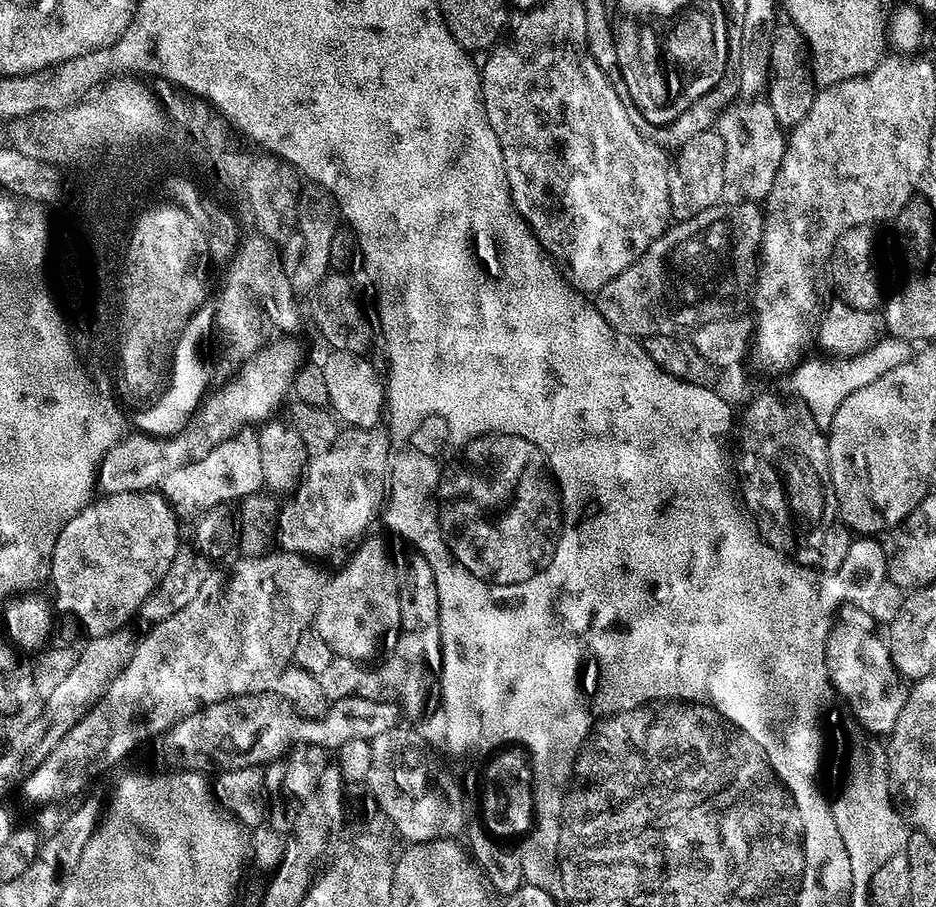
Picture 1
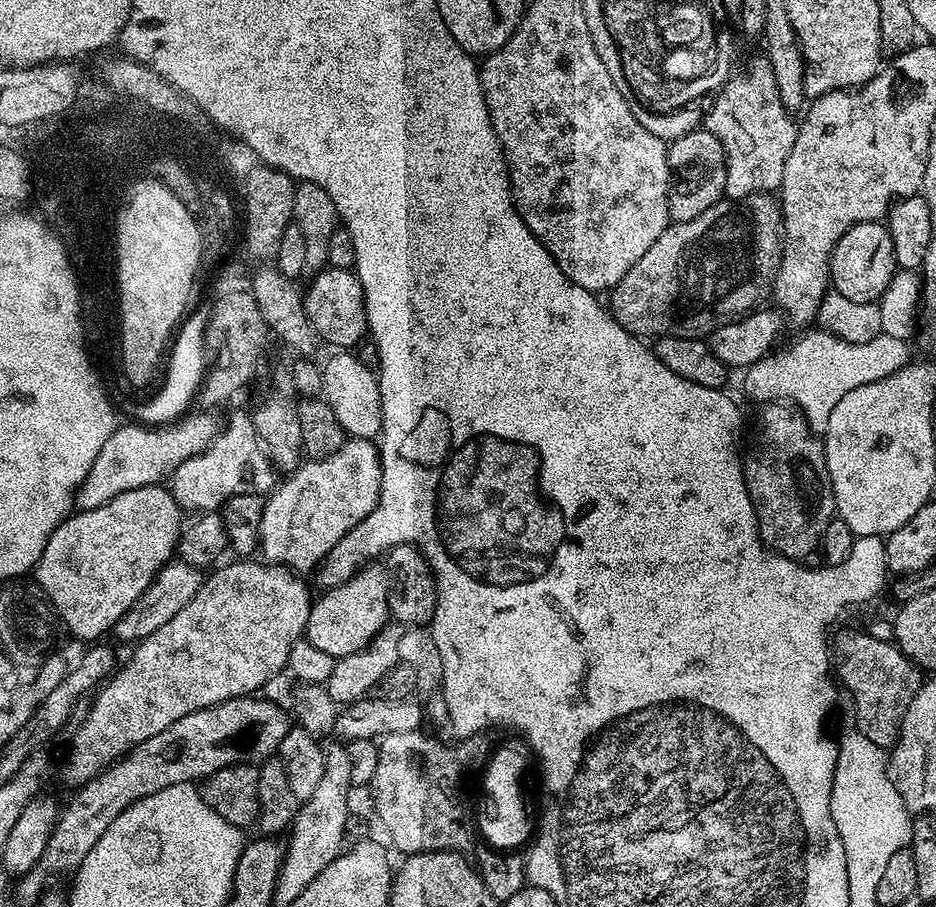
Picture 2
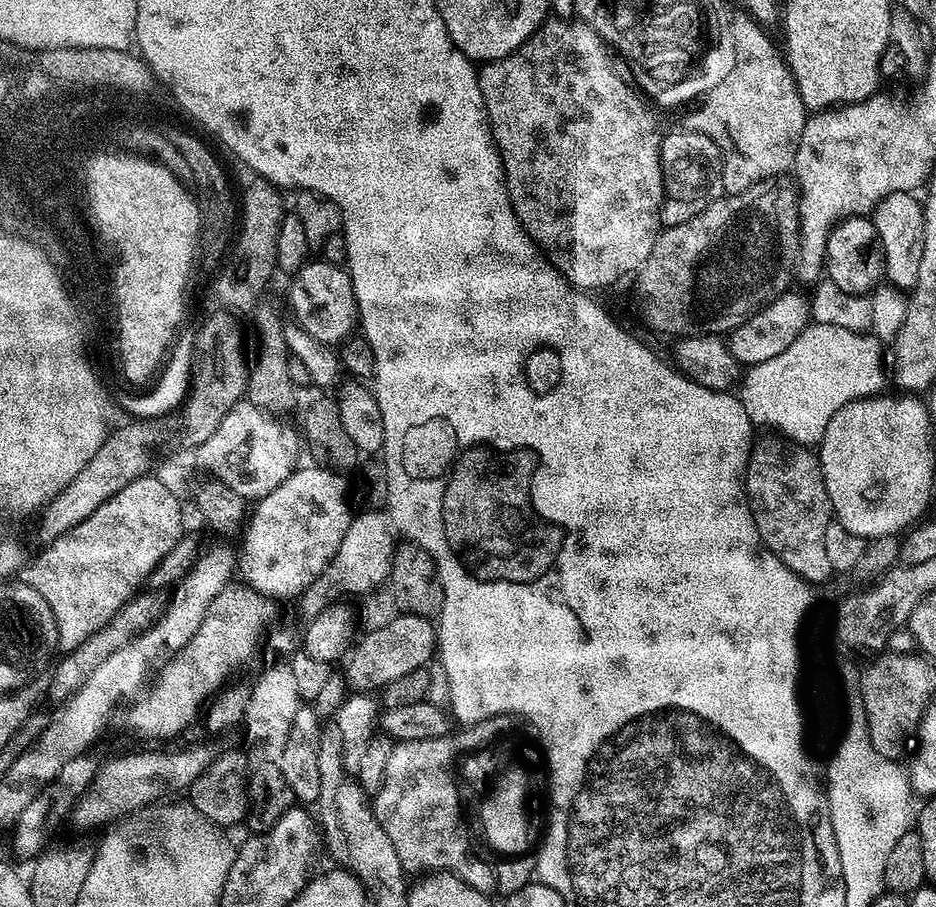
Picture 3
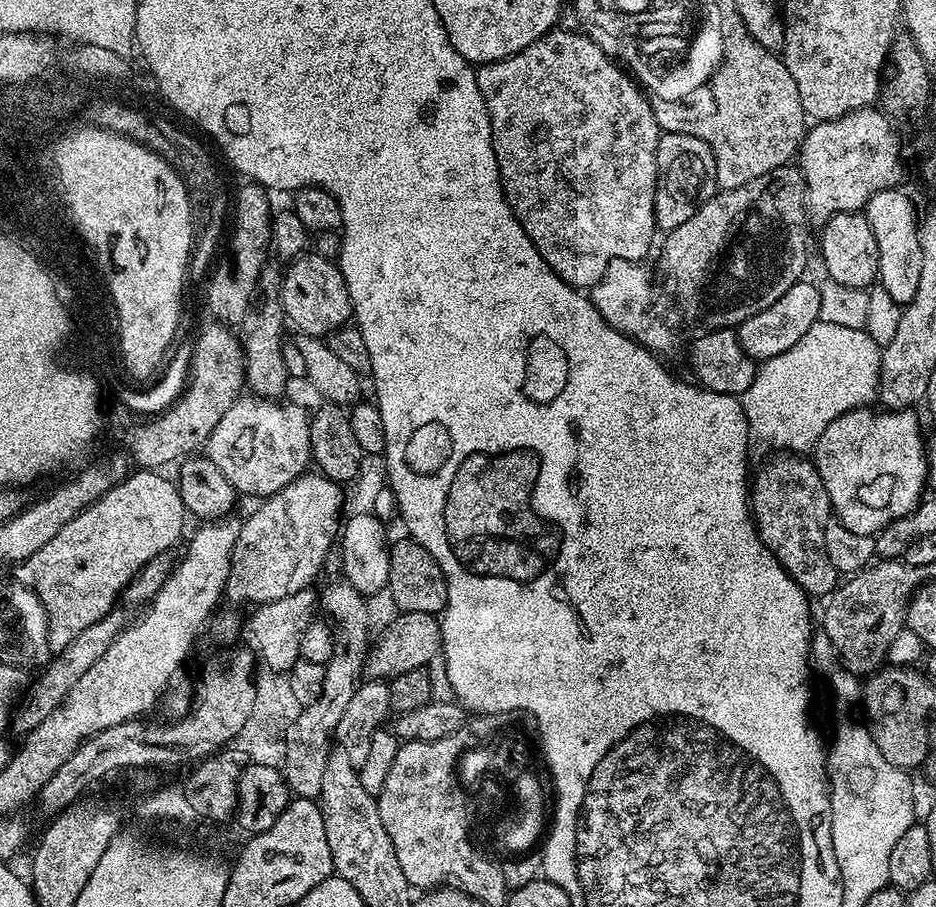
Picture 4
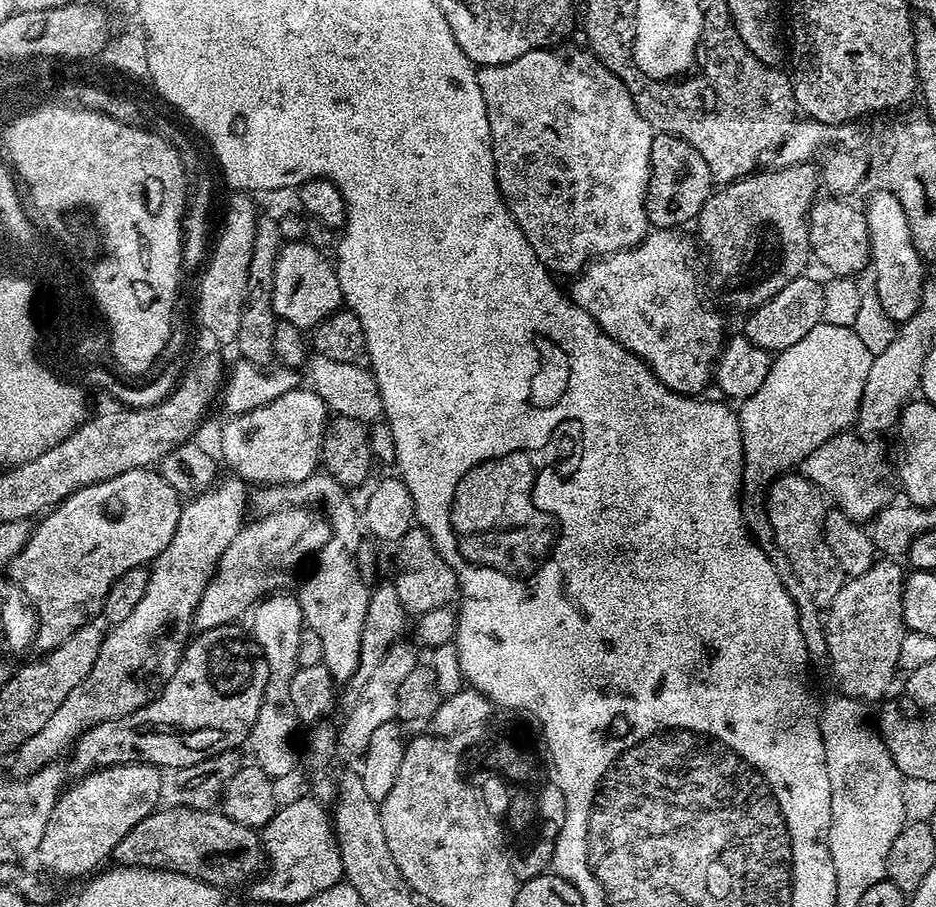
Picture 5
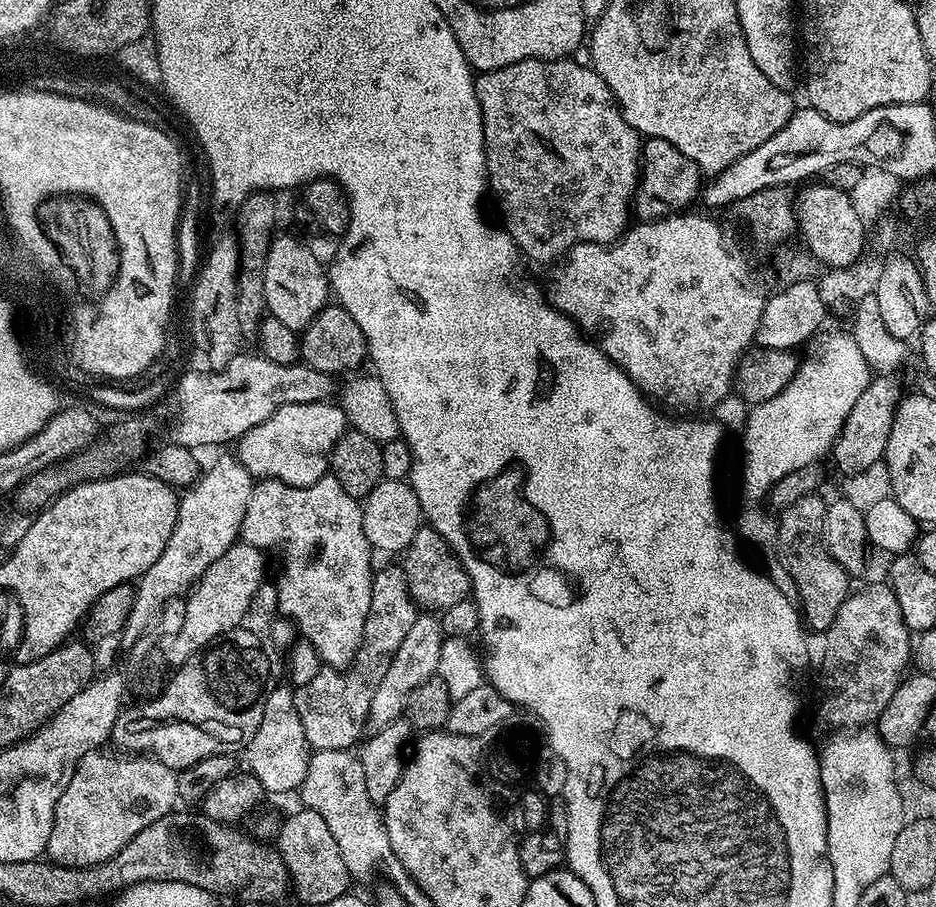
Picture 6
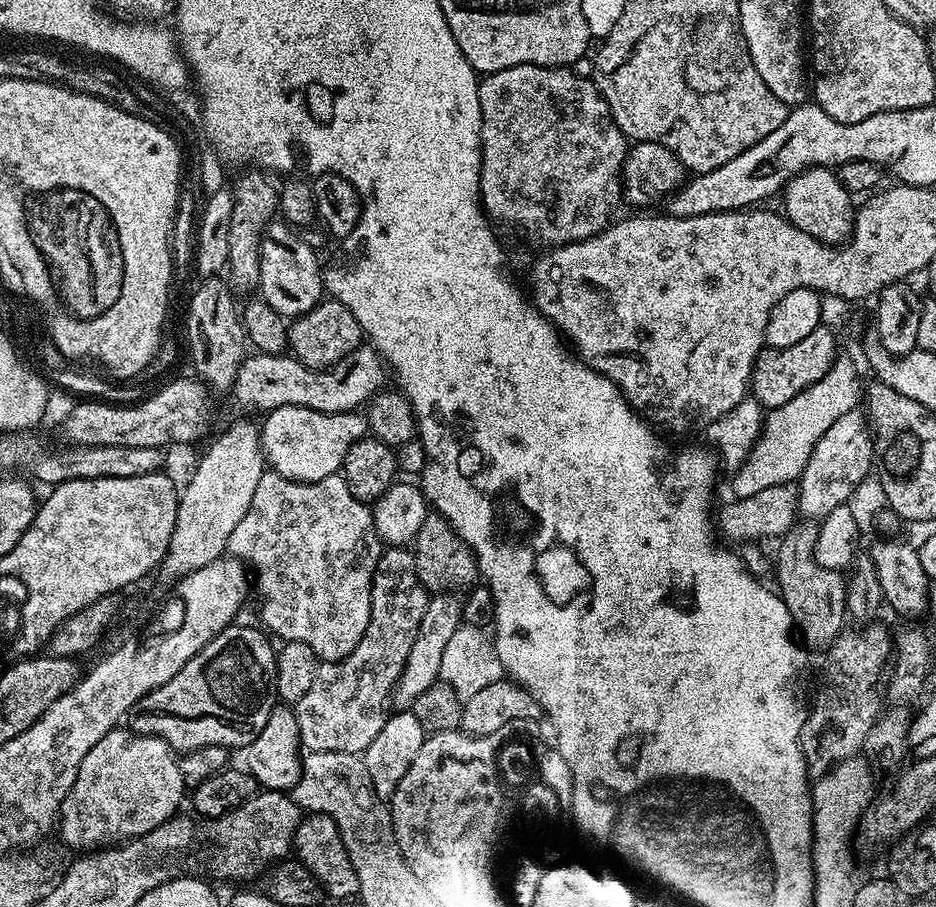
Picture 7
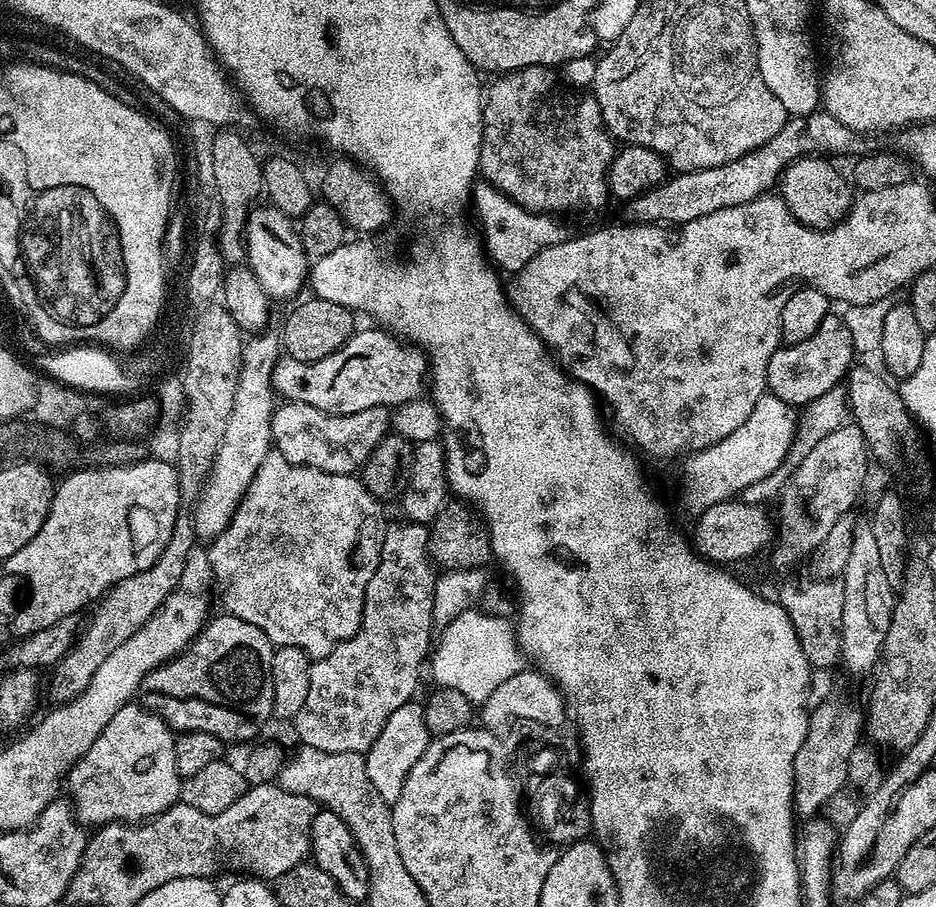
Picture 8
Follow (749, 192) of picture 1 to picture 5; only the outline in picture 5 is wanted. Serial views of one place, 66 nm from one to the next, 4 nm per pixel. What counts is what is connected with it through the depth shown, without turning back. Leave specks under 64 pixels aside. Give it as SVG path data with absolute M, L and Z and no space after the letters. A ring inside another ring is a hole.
M596 28L596 36L604 36L604 44L596 44L595 56L597 56L615 76L619 76L625 86L631 90L632 97L636 99L636 105L640 113L652 123L652 127L657 133L665 132L666 134L677 136L686 142L690 142L690 146L694 146L694 150L698 150L698 154L702 154L702 159L706 161L706 166L710 166L710 174L717 185L723 186L732 184L736 180L741 180L744 176L753 175L753 173L761 167L760 159L762 159L763 156L771 157L776 149L780 147L780 144L783 143L784 139L790 134L793 124L797 123L798 109L796 99L794 98L791 79L789 79L785 73L783 76L783 74L779 72L779 67L764 64L756 58L747 46L743 44L742 38L735 30L728 30L728 32L722 33L721 36L709 46L708 57L704 60L704 72L693 71L691 74L685 75L675 82L653 82L639 75L634 64L624 64L624 52L620 52L620 40L616 40L616 36L612 36L612 28Z

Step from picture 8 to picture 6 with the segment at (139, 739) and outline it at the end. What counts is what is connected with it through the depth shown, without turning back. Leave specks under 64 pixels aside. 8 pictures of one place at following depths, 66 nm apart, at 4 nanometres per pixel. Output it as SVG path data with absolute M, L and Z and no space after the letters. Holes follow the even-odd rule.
M104 751L84 755L70 786L58 798L47 851L57 864L90 868L105 863L117 856L138 830L146 830L146 826L158 822L158 818L169 815L177 807L177 773L171 772L162 761L148 756L152 754Z

